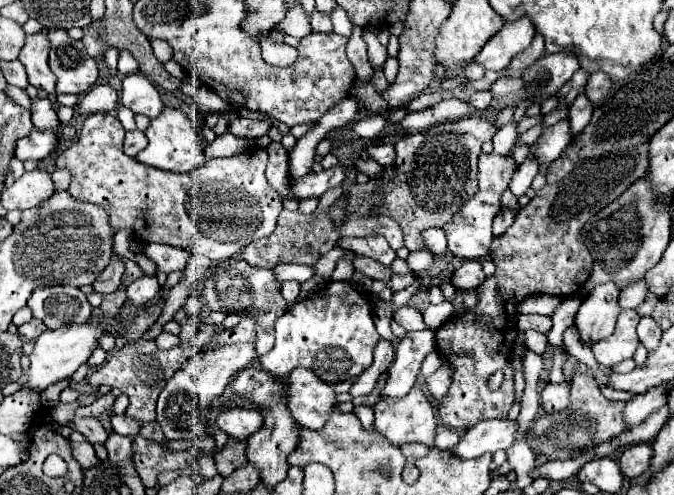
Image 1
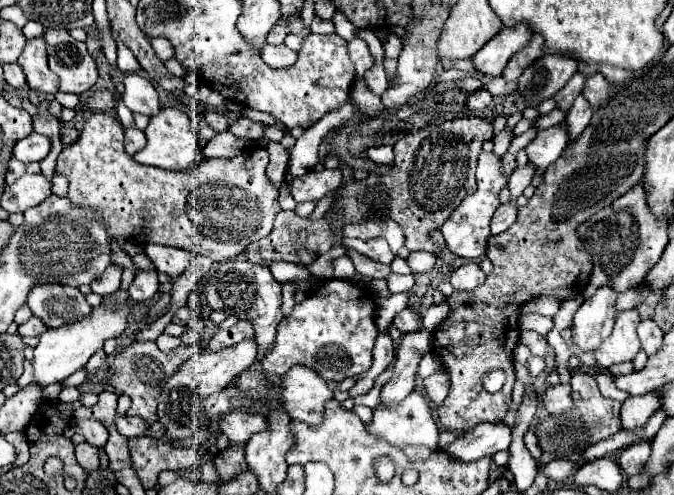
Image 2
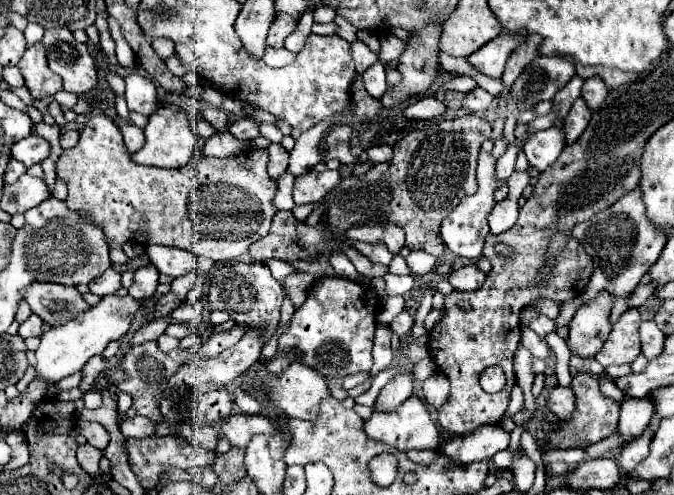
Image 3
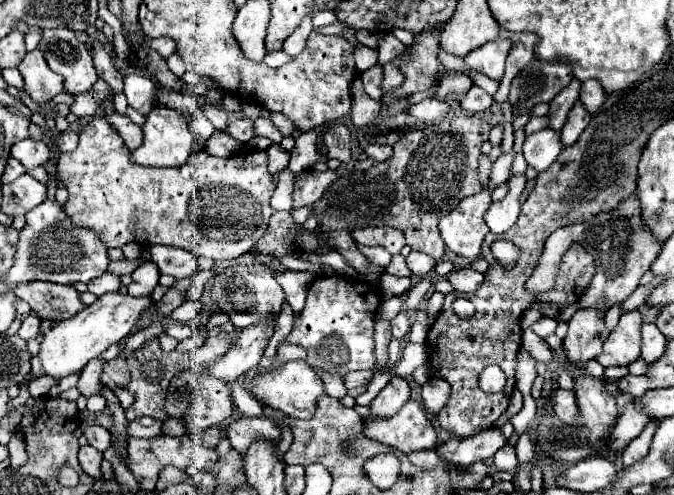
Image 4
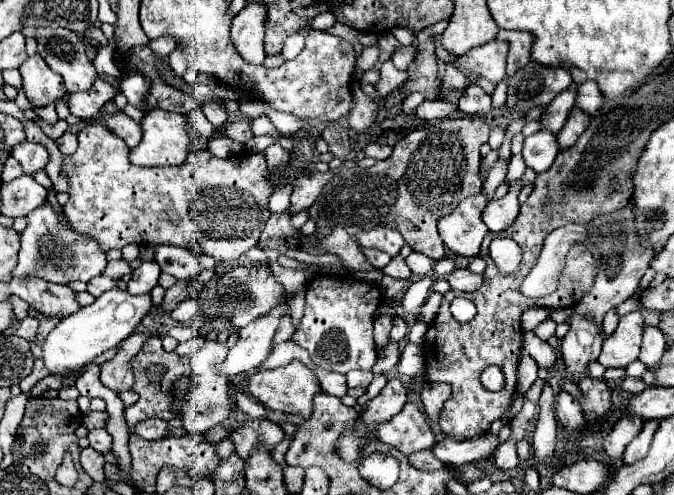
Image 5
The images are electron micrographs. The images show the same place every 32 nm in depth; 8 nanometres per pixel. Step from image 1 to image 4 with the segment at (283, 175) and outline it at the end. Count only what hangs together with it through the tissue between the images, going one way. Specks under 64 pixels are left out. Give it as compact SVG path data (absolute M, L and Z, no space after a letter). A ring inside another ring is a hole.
M272 144L266 152L268 152L268 172L270 172L272 176L280 174L280 172L288 166L290 154L288 154L280 144Z

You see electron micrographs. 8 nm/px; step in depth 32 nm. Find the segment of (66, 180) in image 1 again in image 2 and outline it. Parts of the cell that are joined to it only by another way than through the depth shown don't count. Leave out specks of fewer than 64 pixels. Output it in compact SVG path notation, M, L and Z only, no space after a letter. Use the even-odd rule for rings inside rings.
M56 172L54 178L52 178L52 192L62 196L62 194L66 194L66 190L68 190L68 178L64 174Z

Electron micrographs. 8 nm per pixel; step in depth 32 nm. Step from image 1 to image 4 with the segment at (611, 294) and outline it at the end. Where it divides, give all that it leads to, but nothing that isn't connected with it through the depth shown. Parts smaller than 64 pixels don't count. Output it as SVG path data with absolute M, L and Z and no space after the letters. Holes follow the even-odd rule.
M580 308L572 320L568 322L568 336L564 338L564 350L568 354L568 360L574 362L574 360L590 360L590 358L596 358L600 352L602 352L602 344L604 340L608 338L608 328L606 328L606 310L600 310L600 308Z

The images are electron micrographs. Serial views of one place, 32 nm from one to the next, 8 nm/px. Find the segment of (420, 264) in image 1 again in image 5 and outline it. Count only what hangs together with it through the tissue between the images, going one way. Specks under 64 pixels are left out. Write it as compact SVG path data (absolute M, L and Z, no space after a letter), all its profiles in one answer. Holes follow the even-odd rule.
M410 252L410 256L406 258L406 262L408 262L408 268L412 270L412 274L416 278L426 276L434 268L434 260L428 258L428 256L424 256L424 254L420 254L420 252Z

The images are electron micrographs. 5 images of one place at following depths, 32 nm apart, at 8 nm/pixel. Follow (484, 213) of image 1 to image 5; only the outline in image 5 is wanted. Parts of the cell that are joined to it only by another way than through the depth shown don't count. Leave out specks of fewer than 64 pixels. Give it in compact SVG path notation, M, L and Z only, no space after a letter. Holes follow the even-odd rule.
M478 194L462 200L458 208L444 216L438 224L438 232L444 244L458 256L476 258L480 252L482 238L488 232L488 226L482 220L482 212L488 206L488 196Z

